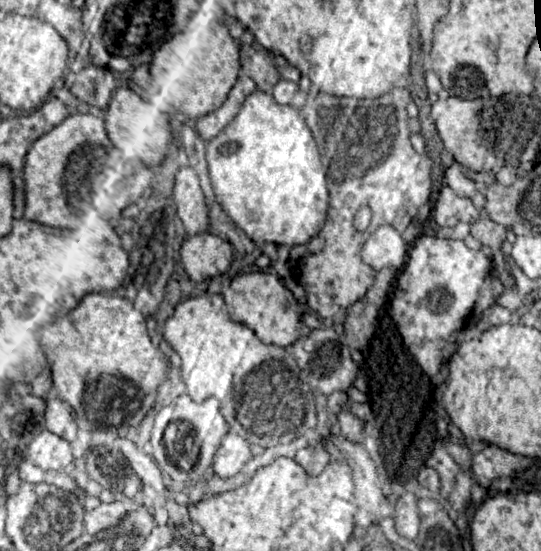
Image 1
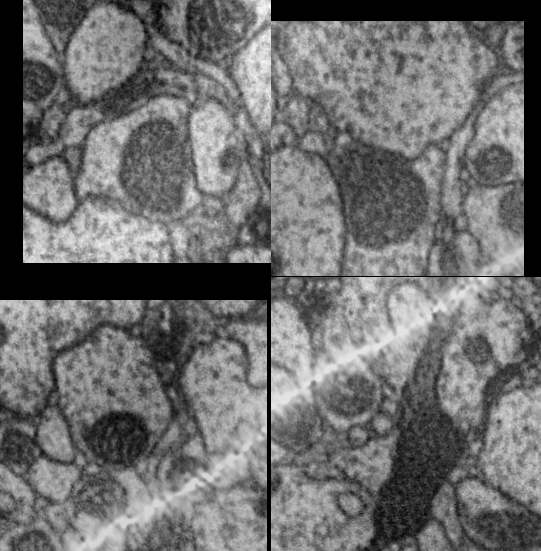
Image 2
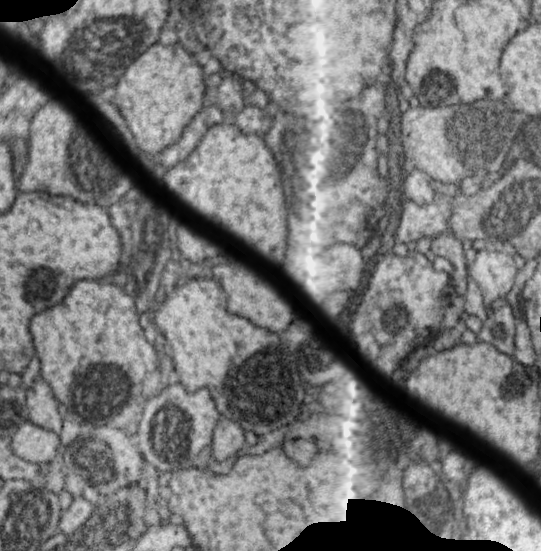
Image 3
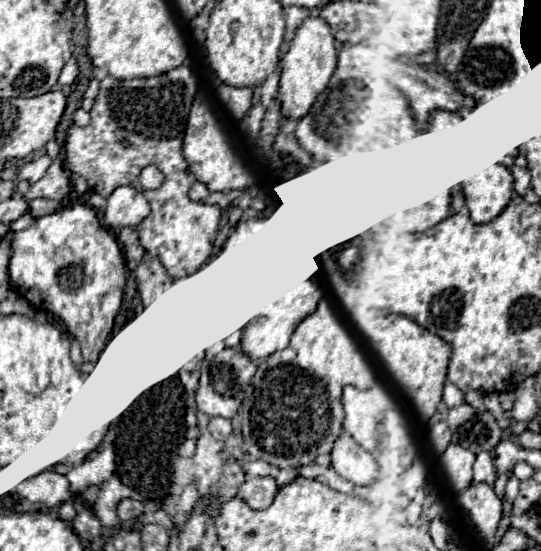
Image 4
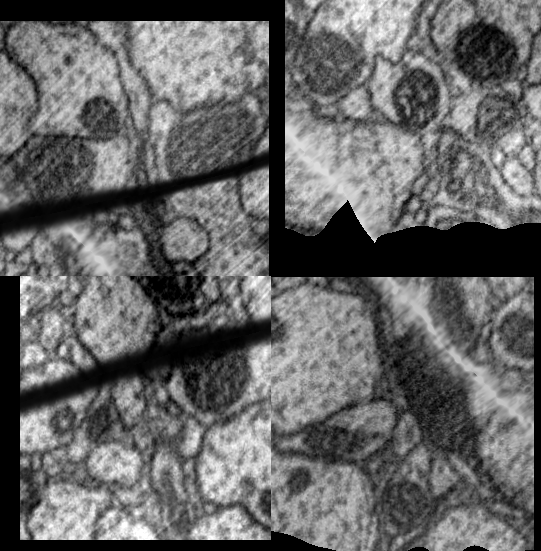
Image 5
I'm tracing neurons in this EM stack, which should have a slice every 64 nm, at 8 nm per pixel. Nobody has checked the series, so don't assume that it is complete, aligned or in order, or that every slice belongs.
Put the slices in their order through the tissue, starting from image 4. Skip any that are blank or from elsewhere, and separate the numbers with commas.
4, 1, 3, 5, 2

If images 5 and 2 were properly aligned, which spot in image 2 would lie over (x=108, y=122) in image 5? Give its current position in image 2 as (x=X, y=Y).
(x=486, y=169)

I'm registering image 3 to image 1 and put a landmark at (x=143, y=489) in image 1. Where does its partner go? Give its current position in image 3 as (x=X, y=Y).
(x=127, y=484)

